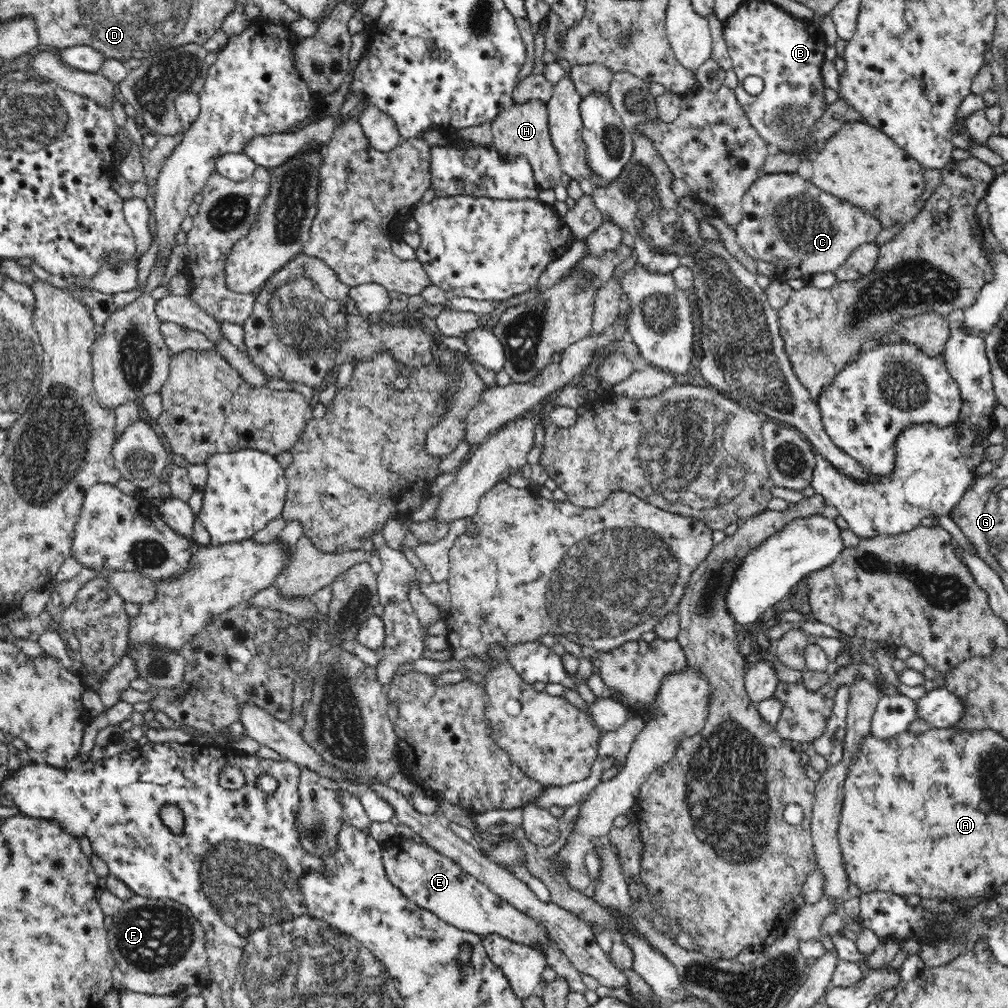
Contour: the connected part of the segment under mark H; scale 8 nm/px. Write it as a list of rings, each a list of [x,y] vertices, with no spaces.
[[[533,100],[524,104],[512,104],[495,116],[491,126],[491,135],[494,149],[500,153],[502,161],[513,161],[521,156],[528,159],[532,173],[534,173],[534,183],[539,190],[554,191],[556,186],[562,183],[560,177],[563,170],[549,134],[547,103]]]

